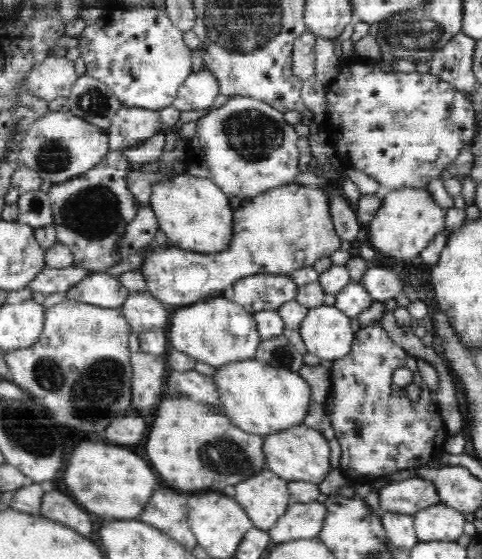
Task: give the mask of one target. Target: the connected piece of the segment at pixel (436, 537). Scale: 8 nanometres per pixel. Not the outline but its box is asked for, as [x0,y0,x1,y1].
[413,503,466,543]

